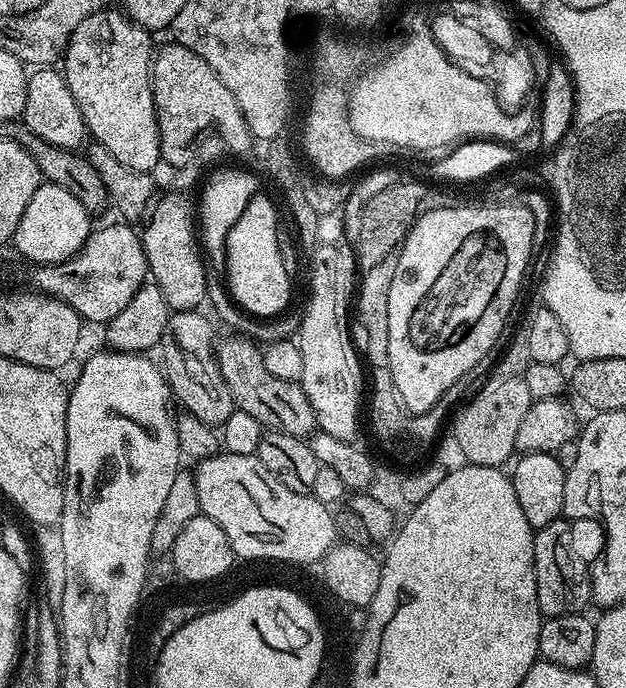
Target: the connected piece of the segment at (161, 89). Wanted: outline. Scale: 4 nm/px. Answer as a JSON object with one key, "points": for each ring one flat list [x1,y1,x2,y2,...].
{"points":[[167,42,155,49,152,57,152,93,156,117,160,127,160,154,163,163,173,164,176,168,196,168,199,164,219,165,228,162,231,156,244,156,253,151,254,137,246,126,246,118,230,90,226,90,226,82,210,70,210,66,194,50,186,50,186,46,175,42]]}

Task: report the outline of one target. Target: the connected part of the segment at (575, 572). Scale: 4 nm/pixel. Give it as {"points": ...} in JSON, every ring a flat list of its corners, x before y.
{"points":[[561,518,544,528,535,529,534,578,538,586,538,606,541,617,570,616,589,607,592,598,592,573,589,561,580,557,569,521]]}

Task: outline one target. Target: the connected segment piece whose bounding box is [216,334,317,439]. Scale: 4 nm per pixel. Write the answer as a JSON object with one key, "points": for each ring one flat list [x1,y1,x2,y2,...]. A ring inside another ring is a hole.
{"points":[[232,334,216,348,217,364,223,380,230,390,233,405,252,418,257,418,261,427,269,431,290,434,305,439,317,427,316,415,304,388,297,381,275,378,267,370,263,349,255,340]]}

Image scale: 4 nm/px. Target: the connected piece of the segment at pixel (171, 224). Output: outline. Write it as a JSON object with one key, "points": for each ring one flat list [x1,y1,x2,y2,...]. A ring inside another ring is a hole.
{"points":[[168,192,152,204,147,220,142,239,151,279,162,290,169,309,178,312,199,309,208,295,210,276,198,243,198,219,193,201,191,204,180,192]]}

